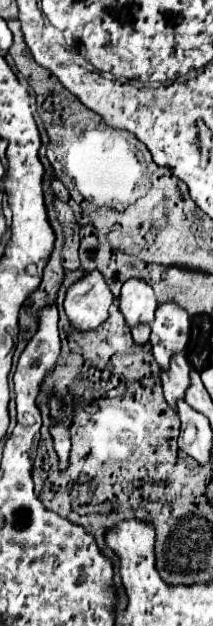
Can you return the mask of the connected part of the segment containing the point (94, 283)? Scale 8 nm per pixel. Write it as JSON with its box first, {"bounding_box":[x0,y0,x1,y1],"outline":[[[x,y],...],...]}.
{"bounding_box":[64,271,114,333],"outline":[[[98,271],[86,273],[74,283],[64,299],[64,309],[74,329],[86,333],[100,327],[108,319],[108,309],[114,301],[112,297],[114,295]]]}

